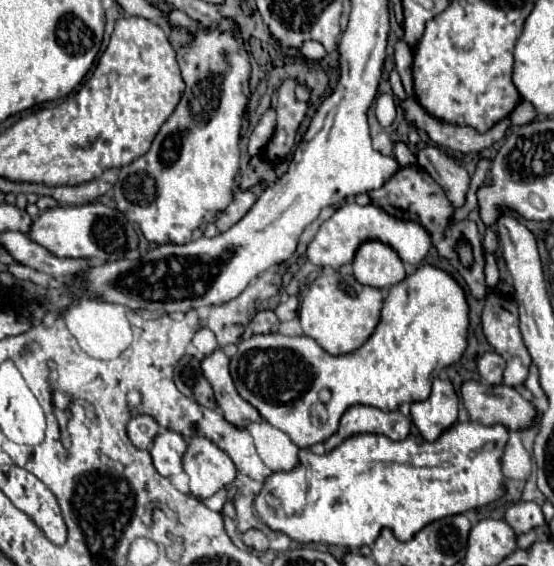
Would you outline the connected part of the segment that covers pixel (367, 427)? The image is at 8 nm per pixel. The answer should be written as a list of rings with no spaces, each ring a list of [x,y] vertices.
[[[353,405],[343,413],[339,431],[325,441],[325,449],[333,451],[341,441],[357,433],[379,433],[393,441],[399,441],[409,435],[409,427],[409,417],[405,417],[399,409],[381,411],[369,405]]]

